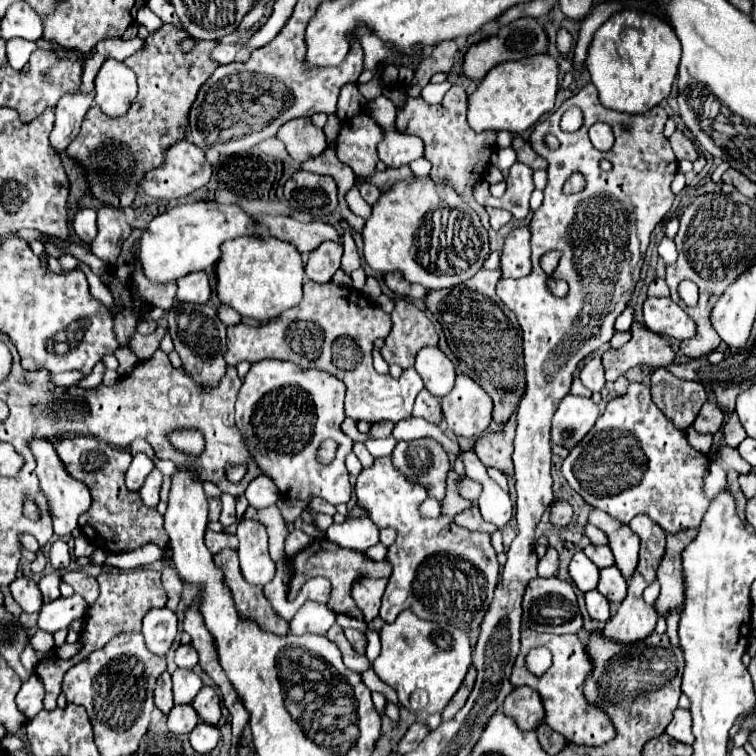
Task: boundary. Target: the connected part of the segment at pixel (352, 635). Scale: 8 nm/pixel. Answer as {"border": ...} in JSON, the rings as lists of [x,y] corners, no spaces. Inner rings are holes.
{"border":[[[346,629],[344,633],[346,633],[346,639],[350,641],[350,645],[352,645],[360,655],[364,655],[364,651],[366,651],[366,635],[360,633],[360,631],[356,631],[356,629]]]}

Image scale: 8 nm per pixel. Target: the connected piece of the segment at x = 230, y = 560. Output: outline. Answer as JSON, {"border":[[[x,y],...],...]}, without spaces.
{"border":[[[224,549],[222,553],[216,553],[214,561],[224,571],[224,579],[226,579],[228,589],[232,591],[238,613],[242,617],[250,617],[266,631],[272,631],[276,635],[286,635],[290,629],[288,621],[272,609],[272,605],[268,603],[268,599],[262,593],[262,587],[250,585],[242,577],[240,567],[238,567],[236,549]]]}

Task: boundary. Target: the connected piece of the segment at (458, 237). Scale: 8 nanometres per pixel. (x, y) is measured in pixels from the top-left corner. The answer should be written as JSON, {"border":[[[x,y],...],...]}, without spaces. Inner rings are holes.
{"border":[[[414,177],[396,183],[390,191],[380,195],[378,203],[372,207],[372,215],[368,217],[364,229],[364,259],[378,273],[398,271],[410,283],[420,283],[426,289],[442,289],[450,285],[458,285],[470,279],[486,261],[488,247],[488,231],[482,227],[478,215],[462,203],[462,199],[444,183],[436,183],[430,177]]]}

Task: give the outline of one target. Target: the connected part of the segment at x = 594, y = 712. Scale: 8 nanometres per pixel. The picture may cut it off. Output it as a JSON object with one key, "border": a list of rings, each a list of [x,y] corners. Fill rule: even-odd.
{"border":[[[524,629],[522,631],[522,651],[514,663],[510,683],[512,683],[512,687],[520,687],[520,685],[532,687],[542,695],[544,709],[546,709],[544,723],[550,725],[554,731],[558,731],[560,735],[564,735],[568,741],[572,741],[576,745],[596,747],[614,737],[614,727],[612,727],[610,719],[606,717],[606,713],[602,713],[600,709],[594,709],[594,705],[590,705],[582,697],[582,681],[586,679],[588,671],[590,671],[590,659],[586,657],[584,641],[578,635],[546,635],[546,633],[536,633],[534,629]],[[534,647],[546,647],[546,649],[550,649],[550,653],[554,657],[550,669],[540,677],[536,677],[534,673],[530,673],[526,669],[526,655]]]}

